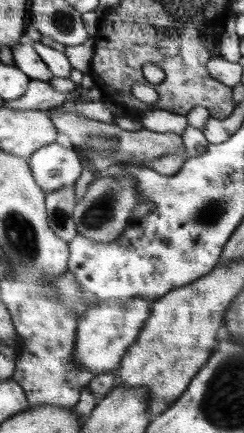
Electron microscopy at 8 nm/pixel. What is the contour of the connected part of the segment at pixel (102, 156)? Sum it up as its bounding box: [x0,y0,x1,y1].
[48,110,185,171]

